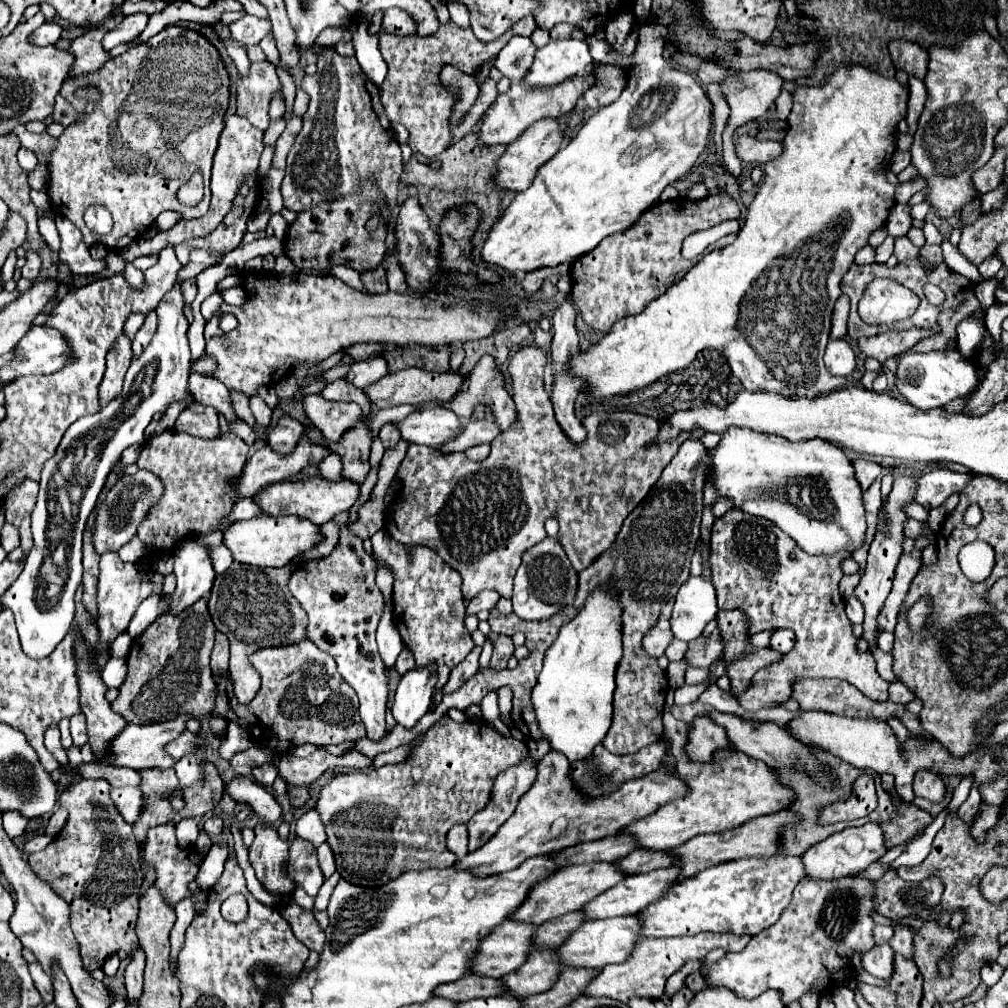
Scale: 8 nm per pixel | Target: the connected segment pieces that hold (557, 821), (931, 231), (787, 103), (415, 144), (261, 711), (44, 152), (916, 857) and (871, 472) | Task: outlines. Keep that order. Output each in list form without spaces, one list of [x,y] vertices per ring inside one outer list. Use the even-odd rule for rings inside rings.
[[[663,737],[667,744],[667,752],[663,758],[663,765],[653,771],[653,775],[645,775],[641,779],[633,779],[623,783],[623,787],[613,793],[611,797],[601,799],[585,799],[579,791],[571,785],[567,775],[569,761],[559,751],[549,751],[539,763],[539,775],[535,787],[531,787],[519,801],[515,813],[503,823],[499,833],[489,839],[479,851],[467,853],[463,859],[457,859],[453,867],[473,869],[477,875],[499,875],[519,867],[525,859],[535,855],[549,855],[551,851],[559,851],[583,841],[595,841],[601,837],[615,835],[625,825],[635,819],[647,817],[657,811],[661,805],[687,795],[687,785],[681,779],[673,777],[675,758],[669,752],[670,743]]]
[[[927,221],[927,223],[923,225],[923,233],[925,233],[925,239],[927,239],[927,243],[929,243],[929,245],[941,245],[943,237],[941,237],[939,229],[937,229],[931,221]]]
[[[781,89],[775,105],[777,105],[777,117],[785,121],[787,115],[789,115],[789,111],[791,111],[791,105],[793,105],[791,103],[791,93],[787,93],[787,89]]]
[[[527,15],[527,19],[519,19],[513,29],[503,33],[499,39],[491,43],[483,43],[475,39],[471,29],[457,27],[455,23],[439,25],[439,29],[433,35],[421,37],[421,35],[389,35],[387,31],[379,31],[379,51],[389,67],[387,77],[383,85],[379,87],[381,103],[387,111],[387,119],[391,123],[401,123],[409,131],[409,145],[415,153],[421,153],[423,157],[435,157],[441,151],[447,149],[451,133],[447,119],[451,117],[451,107],[455,105],[455,95],[447,91],[447,87],[439,87],[439,67],[453,65],[459,67],[459,71],[465,71],[467,75],[475,75],[477,69],[495,59],[497,51],[503,49],[503,45],[513,35],[531,37],[535,31],[535,19],[533,15]]]
[[[303,639],[299,643],[287,645],[287,647],[271,647],[271,649],[261,649],[251,655],[251,661],[255,669],[261,673],[263,685],[261,691],[255,695],[255,699],[247,705],[241,707],[235,701],[233,695],[233,683],[229,675],[213,675],[217,683],[217,699],[215,699],[215,711],[211,713],[213,717],[223,717],[225,721],[235,721],[249,733],[253,743],[259,747],[265,747],[271,755],[285,755],[289,749],[295,749],[299,745],[311,743],[311,745],[335,745],[343,743],[349,739],[363,739],[365,737],[365,727],[359,719],[359,707],[357,707],[357,695],[355,691],[345,683],[345,679],[339,675],[335,667],[335,659],[315,647],[311,641]]]
[[[23,125],[15,127],[15,133],[19,133],[21,145],[23,145],[23,147],[27,147],[27,149],[31,149],[31,151],[37,155],[39,163],[45,167],[45,165],[47,165],[47,159],[49,159],[51,149],[57,145],[57,139],[49,137],[49,135],[47,135],[47,131],[45,131],[45,133],[41,133],[41,135],[29,133]]]
[[[945,808],[945,810],[935,817],[935,821],[923,831],[921,837],[911,839],[911,841],[905,845],[903,853],[891,863],[891,869],[896,870],[901,867],[901,865],[905,865],[905,867],[919,865],[919,863],[929,855],[929,851],[931,851],[931,843],[933,843],[933,837],[935,837],[937,831],[943,827],[948,813],[948,809]]]
[[[855,459],[853,467],[855,467],[855,477],[863,491],[867,491],[875,481],[875,477],[881,473],[881,465],[871,459]]]

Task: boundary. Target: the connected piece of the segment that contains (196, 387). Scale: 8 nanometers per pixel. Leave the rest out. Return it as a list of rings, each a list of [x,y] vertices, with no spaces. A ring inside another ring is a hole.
[[[191,371],[189,383],[191,383],[191,393],[195,395],[197,403],[211,405],[213,409],[217,409],[217,413],[225,415],[227,423],[239,421],[239,417],[235,415],[235,411],[231,407],[227,387],[221,387],[221,383],[211,377],[201,377],[197,371]]]

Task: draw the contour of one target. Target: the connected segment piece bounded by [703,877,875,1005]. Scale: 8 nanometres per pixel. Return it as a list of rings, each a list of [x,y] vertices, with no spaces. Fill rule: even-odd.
[[[841,877],[833,881],[821,881],[821,879],[803,879],[799,887],[795,887],[795,895],[787,907],[787,911],[781,913],[779,921],[771,925],[771,929],[761,931],[755,935],[749,945],[741,953],[727,953],[721,961],[713,963],[707,973],[703,975],[705,983],[709,987],[727,987],[735,995],[743,999],[755,999],[767,989],[775,989],[781,993],[783,1003],[793,1003],[799,999],[803,993],[813,991],[813,987],[819,993],[825,993],[825,969],[827,975],[831,977],[833,985],[827,985],[827,989],[839,987],[845,979],[849,979],[849,969],[851,969],[851,953],[865,953],[869,951],[875,943],[871,937],[873,929],[873,919],[871,911],[873,909],[873,883],[869,879],[853,879],[853,877]]]

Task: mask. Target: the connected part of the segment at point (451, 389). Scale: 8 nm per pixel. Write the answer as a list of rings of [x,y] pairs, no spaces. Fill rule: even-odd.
[[[403,369],[397,373],[385,375],[371,387],[363,389],[363,393],[375,409],[385,409],[385,407],[395,407],[395,405],[403,405],[403,403],[419,405],[419,403],[451,401],[455,397],[455,393],[459,393],[463,383],[465,383],[465,379],[457,373],[431,373],[431,371],[423,371],[423,369]]]

